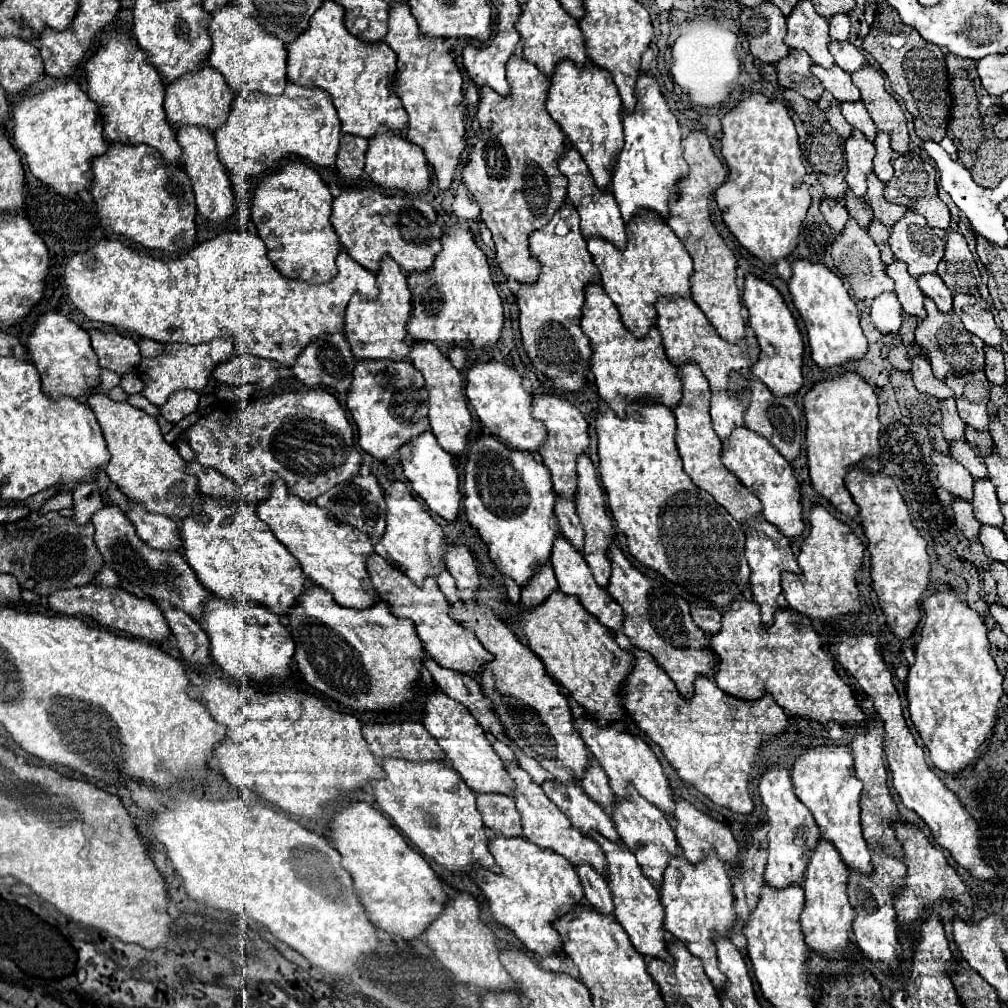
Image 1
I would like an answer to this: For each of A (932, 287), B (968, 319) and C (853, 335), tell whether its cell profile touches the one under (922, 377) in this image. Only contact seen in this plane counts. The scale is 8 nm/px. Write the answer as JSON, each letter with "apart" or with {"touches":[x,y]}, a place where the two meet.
{"A":"apart","B":"apart","C":"apart"}

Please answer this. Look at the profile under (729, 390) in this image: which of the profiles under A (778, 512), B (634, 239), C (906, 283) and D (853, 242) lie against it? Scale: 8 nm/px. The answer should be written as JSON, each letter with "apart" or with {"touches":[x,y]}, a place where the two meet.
{"A":{"touches":[732,430]},"B":{"touches":[666,296]},"C":"apart","D":"apart"}

